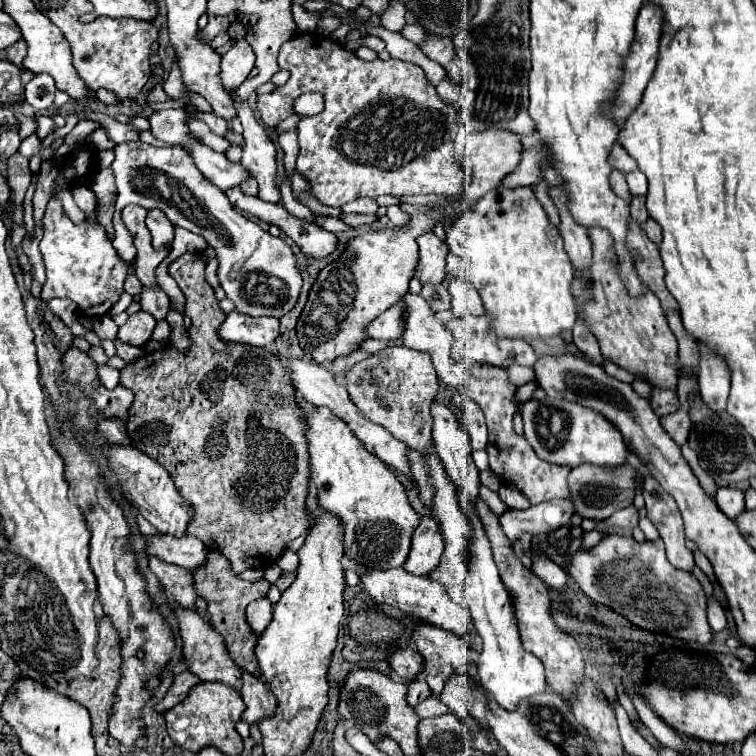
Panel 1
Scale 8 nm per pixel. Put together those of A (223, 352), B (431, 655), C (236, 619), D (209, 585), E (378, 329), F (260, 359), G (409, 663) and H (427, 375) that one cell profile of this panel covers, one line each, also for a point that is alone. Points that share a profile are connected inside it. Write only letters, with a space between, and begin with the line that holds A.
A F
B
C D
E
G
H

